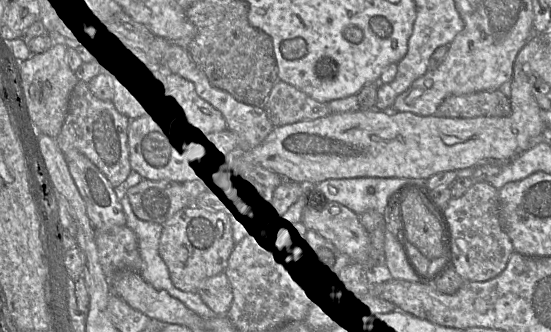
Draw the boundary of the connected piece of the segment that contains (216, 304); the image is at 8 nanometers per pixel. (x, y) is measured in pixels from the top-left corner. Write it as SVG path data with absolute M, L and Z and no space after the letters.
M224 271L207 278L197 293L216 315L226 315L233 300L232 288Z

